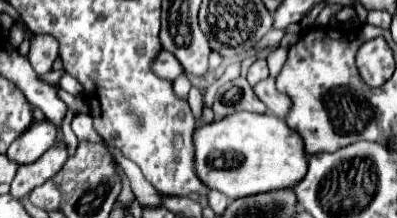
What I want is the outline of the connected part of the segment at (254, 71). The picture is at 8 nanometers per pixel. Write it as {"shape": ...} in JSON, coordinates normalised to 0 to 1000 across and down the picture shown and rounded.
{"shape":[[[645,280],[645,289],[625,317],[625,344],[620,344],[620,362],[625,362],[630,390],[655,381],[655,372],[670,362],[670,353],[675,353],[675,298],[670,298],[670,280]]]}

